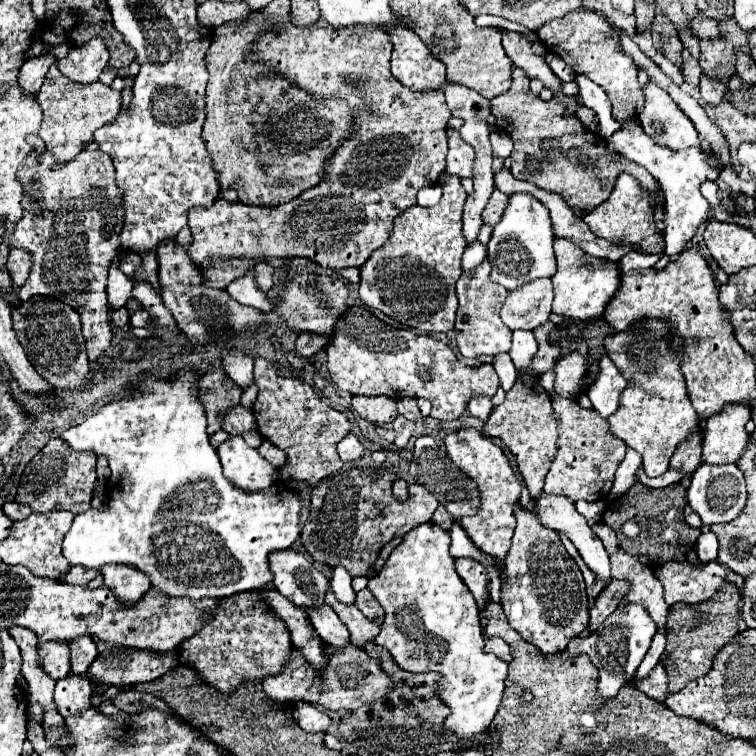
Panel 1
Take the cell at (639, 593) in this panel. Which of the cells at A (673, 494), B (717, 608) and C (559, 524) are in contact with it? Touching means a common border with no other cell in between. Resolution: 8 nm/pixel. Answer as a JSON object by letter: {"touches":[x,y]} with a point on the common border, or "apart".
{"A":{"touches":[636,558]},"B":{"touches":[667,616]},"C":{"touches":[610,566]}}

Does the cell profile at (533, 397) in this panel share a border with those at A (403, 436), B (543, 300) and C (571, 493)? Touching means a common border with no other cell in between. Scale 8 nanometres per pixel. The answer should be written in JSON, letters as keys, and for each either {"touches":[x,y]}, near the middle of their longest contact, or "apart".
{"A":"apart","B":{"touches":[540,325]},"C":{"touches":[557,441]}}

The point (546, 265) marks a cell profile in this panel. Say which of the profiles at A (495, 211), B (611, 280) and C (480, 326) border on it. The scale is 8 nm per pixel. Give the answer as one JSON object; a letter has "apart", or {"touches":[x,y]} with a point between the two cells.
{"A":{"touches":[503,213]},"B":{"touches":[555,258]},"C":{"touches":[491,278]}}

